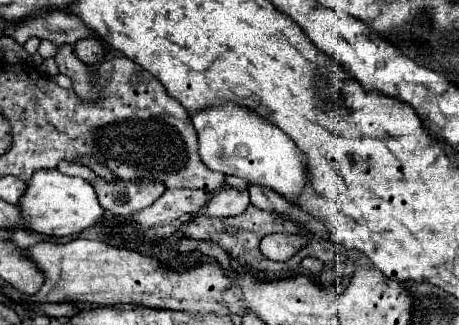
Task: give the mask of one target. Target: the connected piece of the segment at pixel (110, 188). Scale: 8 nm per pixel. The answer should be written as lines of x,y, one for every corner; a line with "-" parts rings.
96,176
90,184
98,194
100,206
116,216
130,216
140,212
166,190
162,182
152,182
152,180
122,182
120,178
104,180

